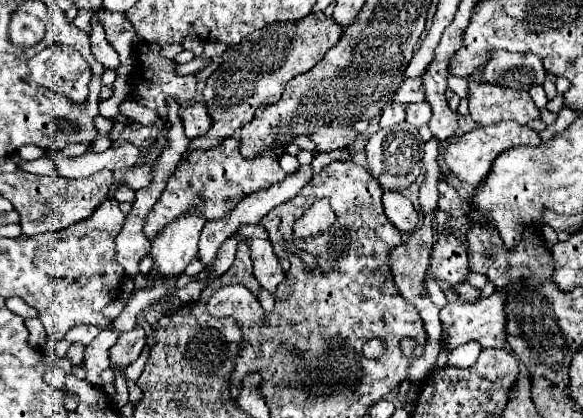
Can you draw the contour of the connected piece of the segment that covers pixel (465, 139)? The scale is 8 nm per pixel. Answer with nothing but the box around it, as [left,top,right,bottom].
[444,121,540,185]

